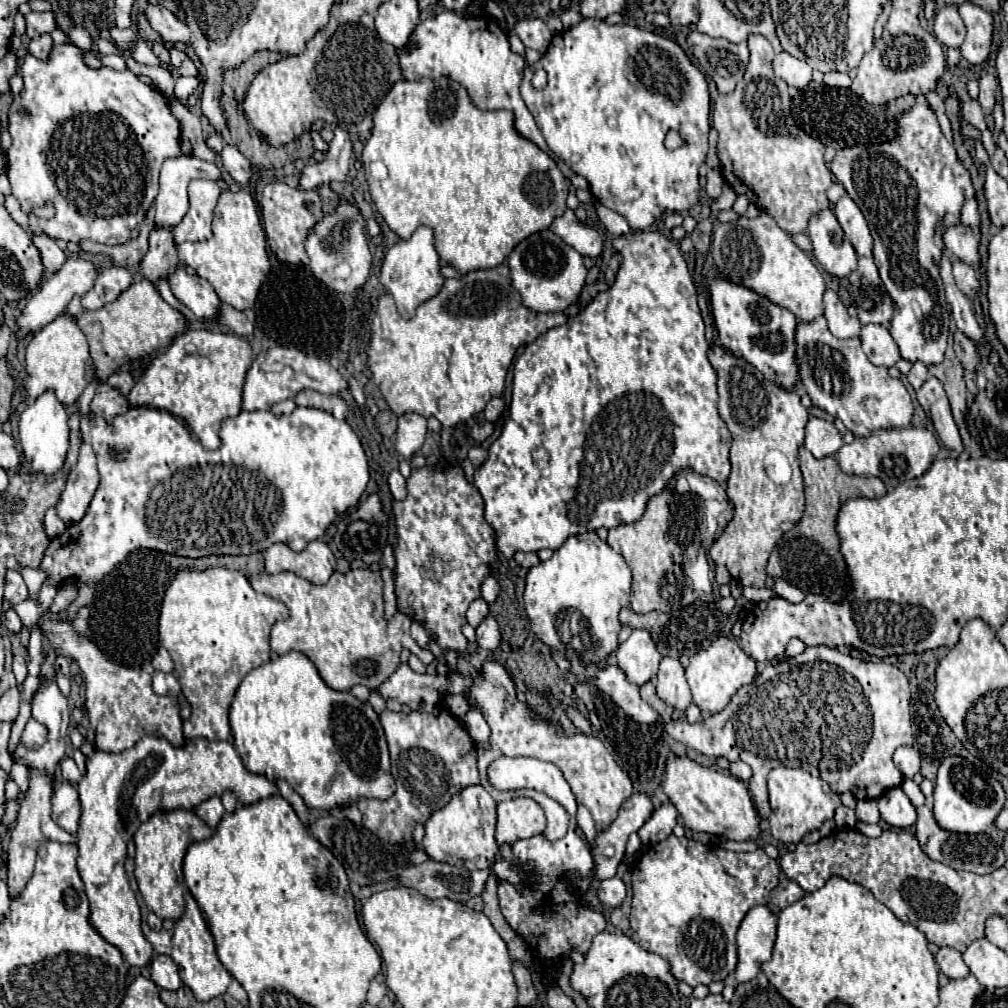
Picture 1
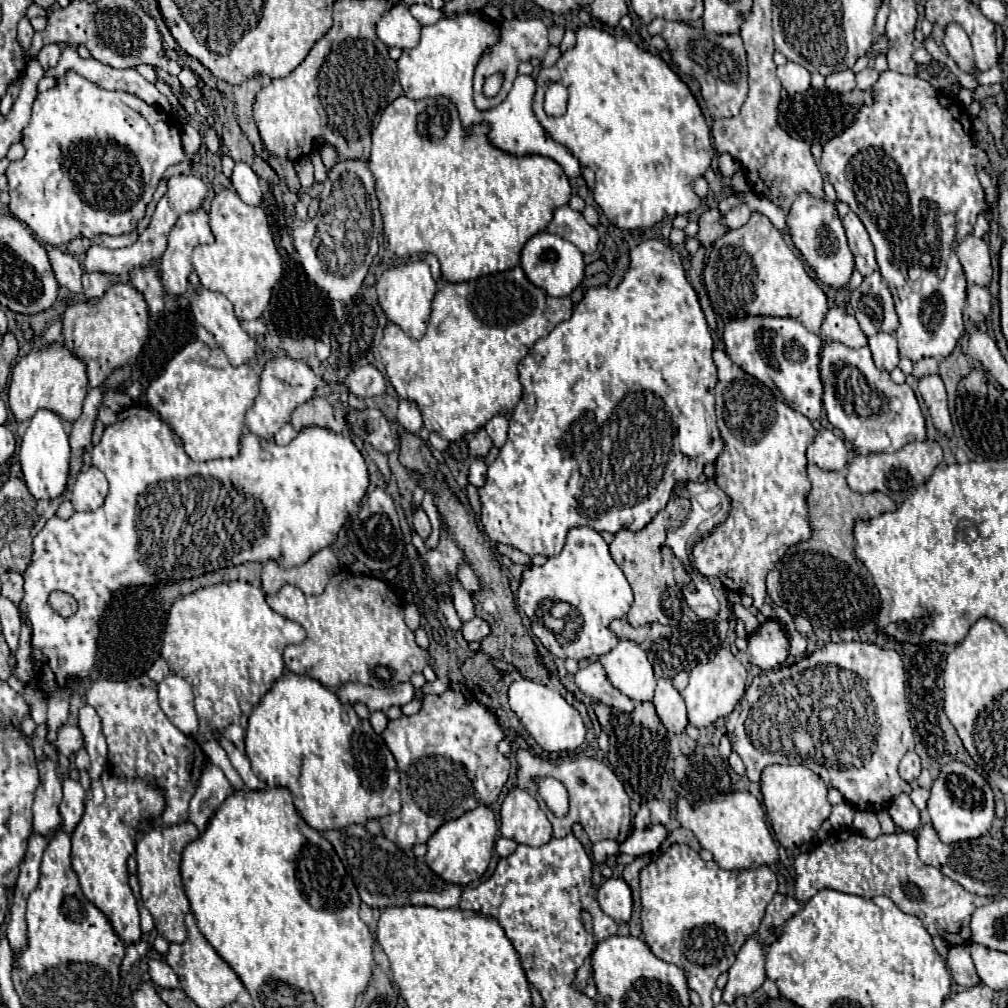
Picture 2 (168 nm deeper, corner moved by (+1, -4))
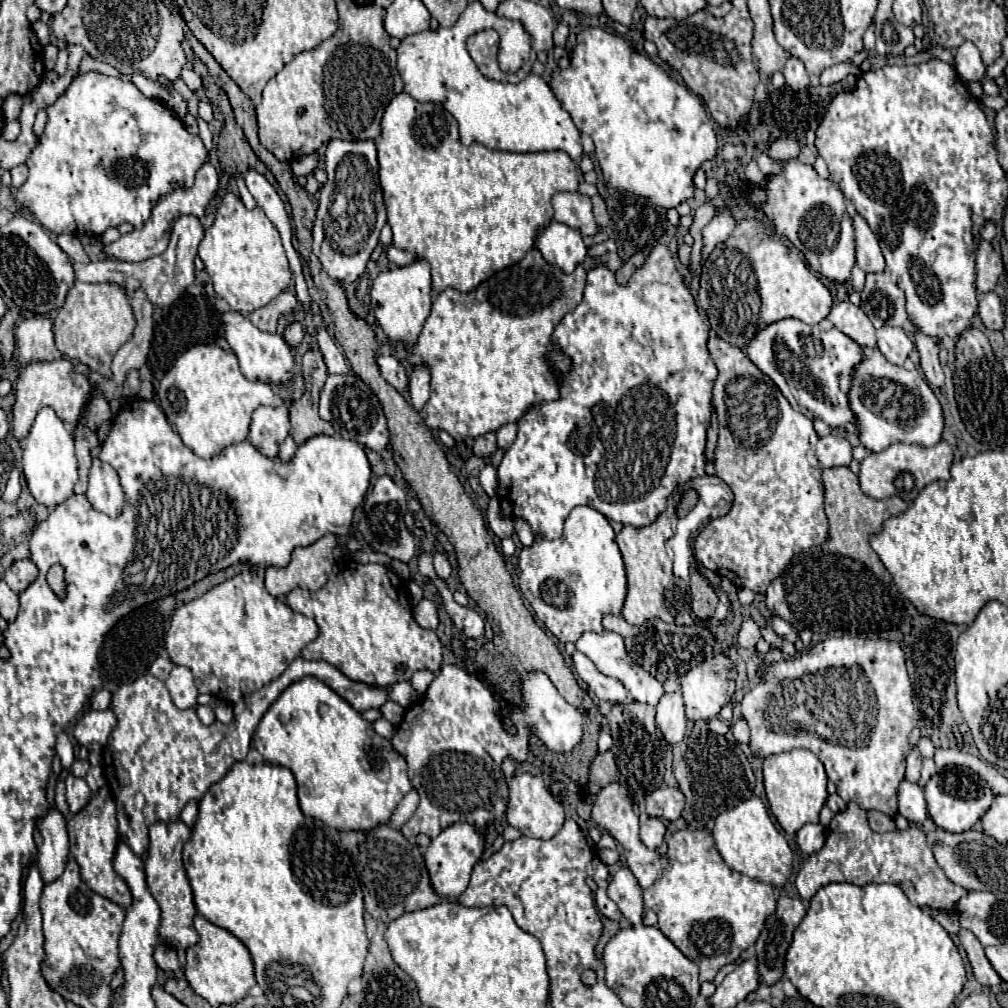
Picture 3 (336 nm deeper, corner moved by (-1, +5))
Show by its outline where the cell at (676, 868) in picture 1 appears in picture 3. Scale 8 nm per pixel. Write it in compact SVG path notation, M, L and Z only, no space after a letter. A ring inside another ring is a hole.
M707 829L675 831L667 845L669 869L651 889L643 891L645 907L657 913L657 927L675 947L699 965L699 979L713 981L721 967L737 961L749 945L755 945L765 919L775 913L773 887L729 869Z

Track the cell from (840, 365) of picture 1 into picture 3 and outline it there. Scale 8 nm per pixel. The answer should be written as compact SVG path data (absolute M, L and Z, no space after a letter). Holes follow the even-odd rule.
M865 349L867 357L859 369L855 369L855 381L851 387L851 409L859 421L861 443L879 453L893 443L911 443L919 447L933 447L941 441L945 427L943 409L933 389L927 385L925 375L917 369L907 371L899 365L891 365L879 349Z

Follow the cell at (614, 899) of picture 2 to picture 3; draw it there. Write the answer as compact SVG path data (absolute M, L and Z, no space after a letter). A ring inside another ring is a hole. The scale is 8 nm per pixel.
M627 867L611 877L607 893L633 927L643 925L643 889L639 889L639 883Z

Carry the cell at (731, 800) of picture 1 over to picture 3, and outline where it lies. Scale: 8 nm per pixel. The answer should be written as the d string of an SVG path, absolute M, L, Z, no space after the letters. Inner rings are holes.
M751 797L737 807L727 809L727 813L719 815L713 827L713 837L721 857L731 869L755 881L771 883L779 889L787 883L793 867L793 851L783 833L771 821L765 803L759 797Z

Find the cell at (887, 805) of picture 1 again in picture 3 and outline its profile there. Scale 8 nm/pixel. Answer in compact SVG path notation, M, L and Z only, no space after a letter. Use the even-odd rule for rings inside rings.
M903 781L897 791L899 813L913 825L921 825L927 819L927 803L919 783Z

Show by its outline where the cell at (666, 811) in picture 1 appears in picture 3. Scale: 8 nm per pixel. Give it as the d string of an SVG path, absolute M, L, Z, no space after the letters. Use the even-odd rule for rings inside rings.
M649 817L643 825L641 825L641 841L649 847L649 849L657 849L663 843L663 835L665 835L665 825L661 823L661 819L657 817Z

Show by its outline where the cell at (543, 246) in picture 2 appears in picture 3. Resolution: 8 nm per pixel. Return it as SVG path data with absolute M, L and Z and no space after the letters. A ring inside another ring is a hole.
M553 221L539 237L537 237L537 249L551 261L551 265L559 265L565 273L571 273L579 263L585 261L587 247L581 239L581 233Z

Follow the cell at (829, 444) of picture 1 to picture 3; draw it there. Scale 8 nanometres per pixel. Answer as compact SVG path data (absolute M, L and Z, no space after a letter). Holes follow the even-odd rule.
M837 433L821 437L817 443L817 459L823 469L829 467L849 467L851 463L851 445Z

